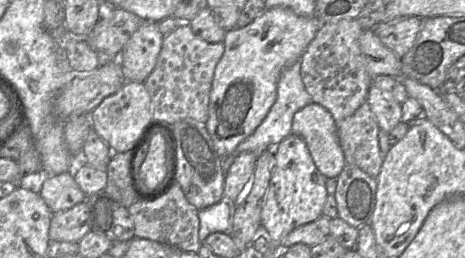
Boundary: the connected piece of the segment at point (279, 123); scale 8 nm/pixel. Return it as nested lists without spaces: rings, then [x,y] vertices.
[[[301,59],[297,60],[281,74],[277,84],[277,97],[262,123],[253,134],[242,141],[229,155],[222,158],[222,169],[226,176],[230,166],[244,151],[262,153],[274,149],[281,141],[292,134],[292,121],[294,114],[308,104],[313,103],[311,96],[306,91],[301,77]]]

